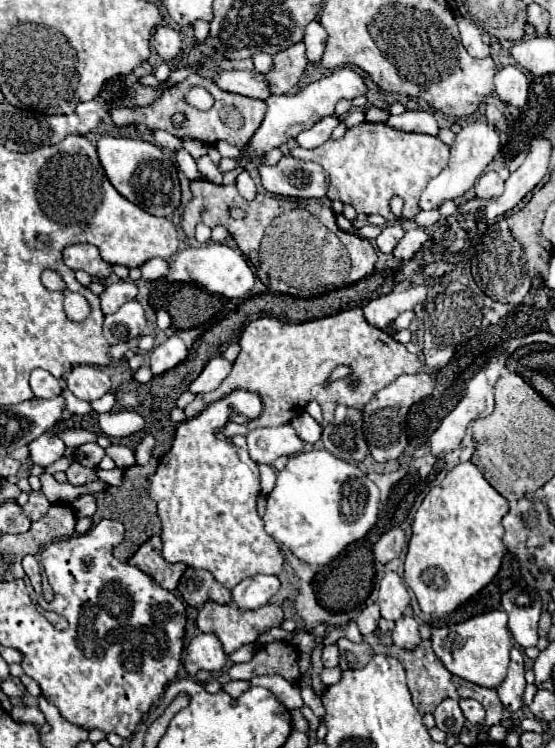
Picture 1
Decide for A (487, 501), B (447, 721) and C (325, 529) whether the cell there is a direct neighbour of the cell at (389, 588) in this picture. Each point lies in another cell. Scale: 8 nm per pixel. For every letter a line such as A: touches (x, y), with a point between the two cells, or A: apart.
A: touches (405, 584)
B: apart
C: apart

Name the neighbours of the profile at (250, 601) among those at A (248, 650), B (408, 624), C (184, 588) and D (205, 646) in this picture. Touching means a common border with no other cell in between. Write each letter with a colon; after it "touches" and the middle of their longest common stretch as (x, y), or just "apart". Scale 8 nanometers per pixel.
A: apart
B: apart
C: touches (231, 595)
D: apart

